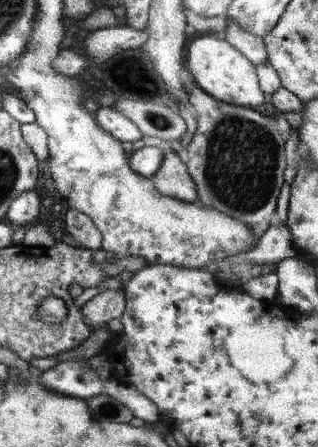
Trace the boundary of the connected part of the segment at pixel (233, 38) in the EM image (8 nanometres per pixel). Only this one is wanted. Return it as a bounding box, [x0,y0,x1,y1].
[224,16,267,64]

